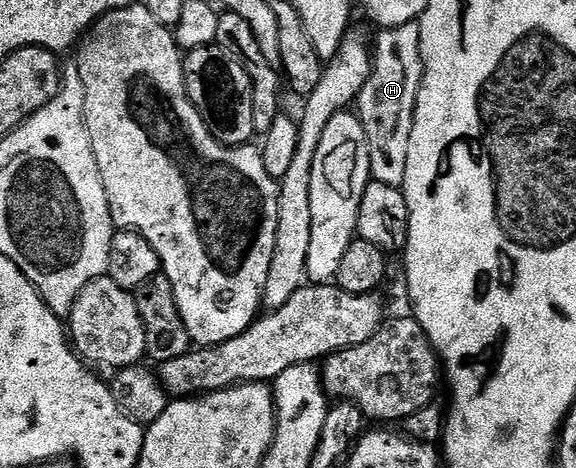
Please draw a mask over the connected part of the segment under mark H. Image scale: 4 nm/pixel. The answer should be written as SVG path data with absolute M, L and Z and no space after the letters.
M411 21L405 25L396 25L393 29L381 28L380 34L377 35L376 41L374 37L374 56L372 58L372 70L370 75L366 79L366 83L362 87L358 98L358 116L362 127L364 128L364 134L368 140L368 150L370 151L370 167L372 168L372 180L378 183L386 183L387 185L395 185L397 187L403 186L406 179L406 155L410 155L410 131L414 127L414 111L416 110L416 104L418 103L418 91L420 90L420 84L424 78L424 64L422 63L422 55L420 54L420 26L416 21Z

